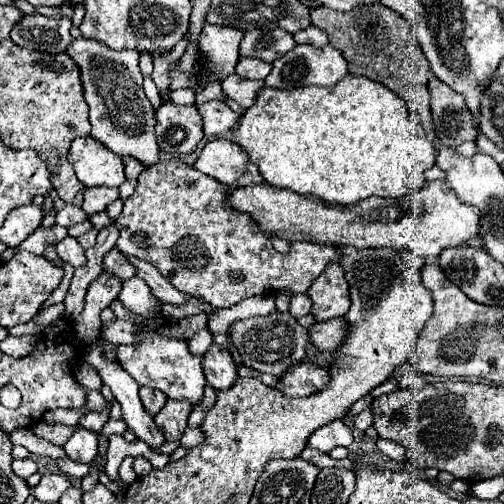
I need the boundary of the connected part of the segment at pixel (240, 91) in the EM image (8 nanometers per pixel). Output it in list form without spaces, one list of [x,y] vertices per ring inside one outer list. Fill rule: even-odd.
[[[231,74],[225,80],[221,80],[221,88],[241,108],[249,108],[253,104],[253,100],[255,100],[257,92],[263,88],[263,82],[247,80],[247,78],[239,78],[237,74]]]

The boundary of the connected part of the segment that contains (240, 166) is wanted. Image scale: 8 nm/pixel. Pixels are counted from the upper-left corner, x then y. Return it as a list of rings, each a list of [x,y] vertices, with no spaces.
[[[213,140],[205,144],[193,168],[205,172],[207,176],[213,176],[217,182],[225,186],[233,186],[245,172],[247,162],[249,158],[245,156],[245,152],[237,148],[233,142]]]

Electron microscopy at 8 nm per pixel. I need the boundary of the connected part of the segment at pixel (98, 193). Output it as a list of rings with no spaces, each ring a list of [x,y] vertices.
[[[97,186],[97,188],[85,188],[85,200],[83,200],[83,210],[91,216],[95,212],[105,210],[113,200],[119,198],[119,188],[107,188],[107,186]]]

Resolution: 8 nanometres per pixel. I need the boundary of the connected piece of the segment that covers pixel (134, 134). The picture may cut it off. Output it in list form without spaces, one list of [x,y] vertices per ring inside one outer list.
[[[71,38],[65,54],[75,60],[81,70],[83,94],[89,104],[91,136],[105,144],[119,156],[133,156],[143,164],[151,166],[159,158],[155,140],[155,112],[143,92],[143,76],[139,72],[137,50],[111,50],[105,44],[89,38]]]

